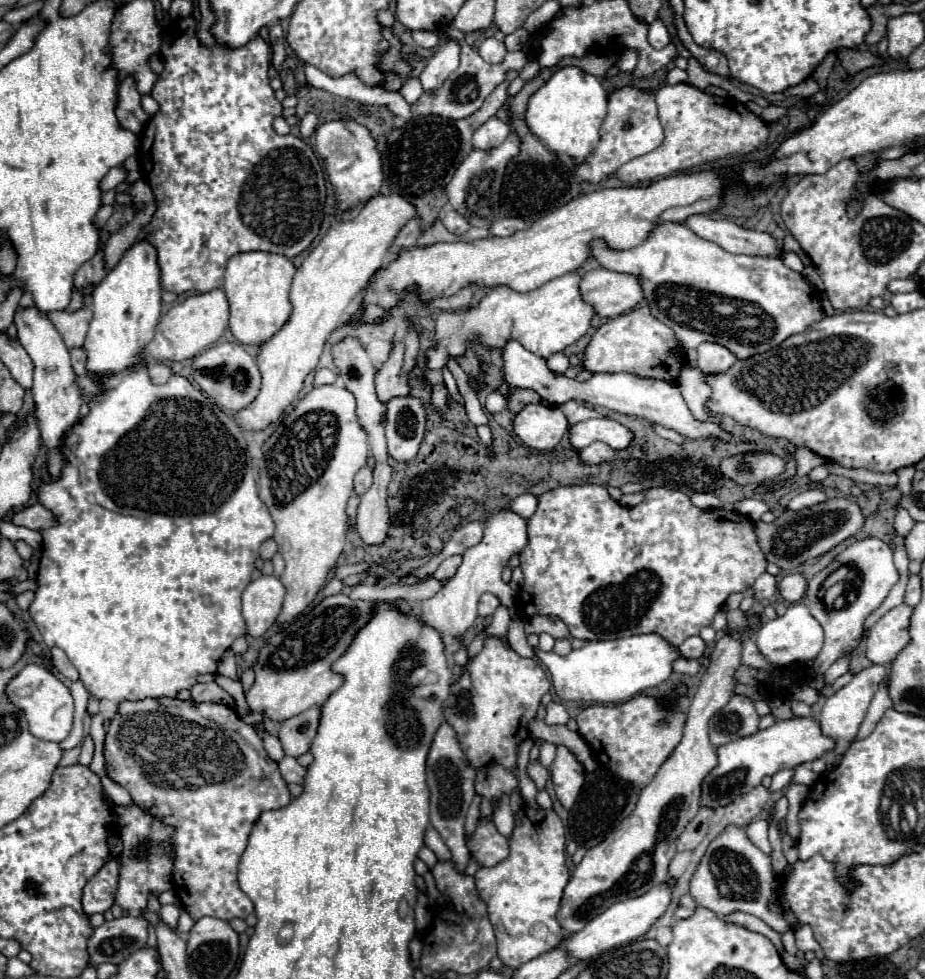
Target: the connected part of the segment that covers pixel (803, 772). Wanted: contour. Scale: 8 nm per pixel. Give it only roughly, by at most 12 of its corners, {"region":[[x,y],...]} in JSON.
{"region":[[795,769],[791,783],[813,785],[817,775],[811,769]]}

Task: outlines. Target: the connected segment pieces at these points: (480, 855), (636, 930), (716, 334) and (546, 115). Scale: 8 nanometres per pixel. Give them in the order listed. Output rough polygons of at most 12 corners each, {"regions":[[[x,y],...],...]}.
{"regions":[[[493,815],[479,819],[465,843],[481,867],[509,857]],[[673,883],[619,901],[565,943],[577,961],[639,939],[667,911]],[[683,223],[601,267],[639,277],[683,351],[747,359],[823,319],[779,257],[729,253]],[[565,67],[529,99],[527,125],[573,165],[597,147],[607,91]]]}

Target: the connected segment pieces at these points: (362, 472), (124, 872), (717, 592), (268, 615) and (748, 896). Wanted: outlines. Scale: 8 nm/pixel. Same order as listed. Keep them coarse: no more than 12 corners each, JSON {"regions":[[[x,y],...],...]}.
{"regions":[[[365,465],[355,475],[355,493],[363,495],[373,481],[371,467]],[[113,807],[123,841],[115,905],[143,911],[171,887],[173,829]],[[561,487],[515,607],[679,647],[765,573],[753,523]],[[261,575],[243,591],[243,619],[251,637],[275,623],[285,587]],[[729,825],[693,879],[697,905],[743,911],[797,953],[783,915],[769,911],[771,859]]]}

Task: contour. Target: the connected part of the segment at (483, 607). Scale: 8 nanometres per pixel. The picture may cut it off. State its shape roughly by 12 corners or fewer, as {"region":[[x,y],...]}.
{"region":[[493,593],[479,599],[479,615],[493,615],[499,605]]}

